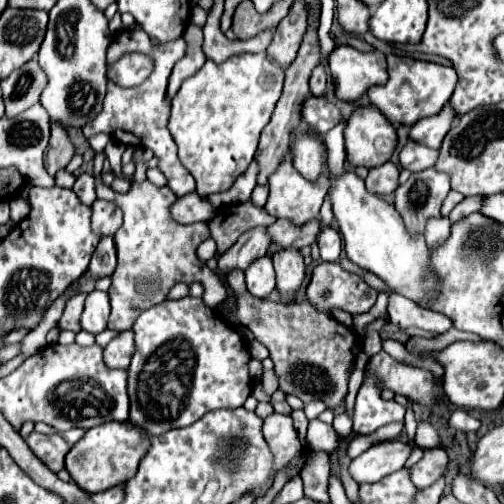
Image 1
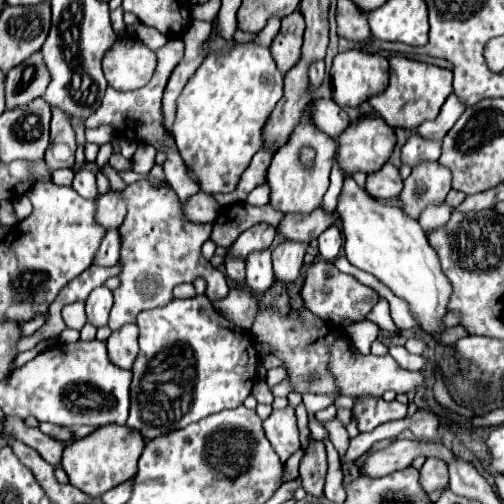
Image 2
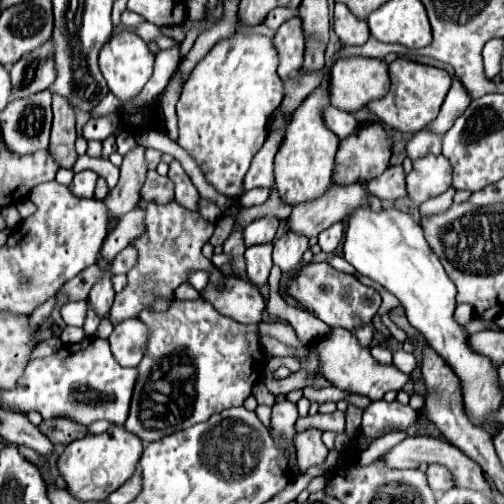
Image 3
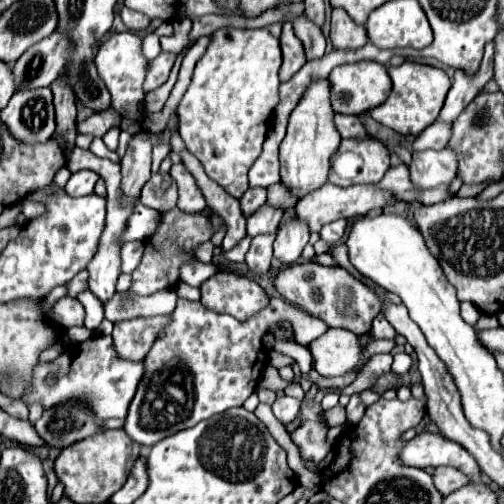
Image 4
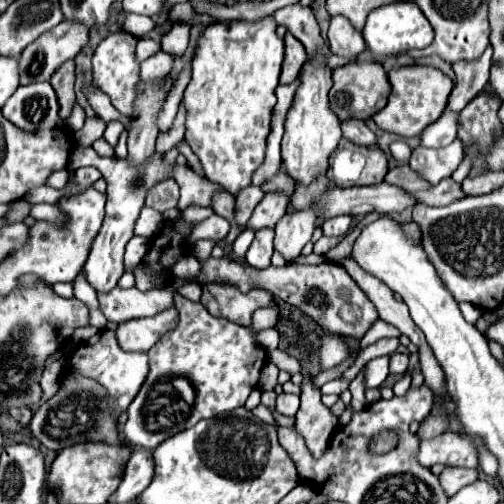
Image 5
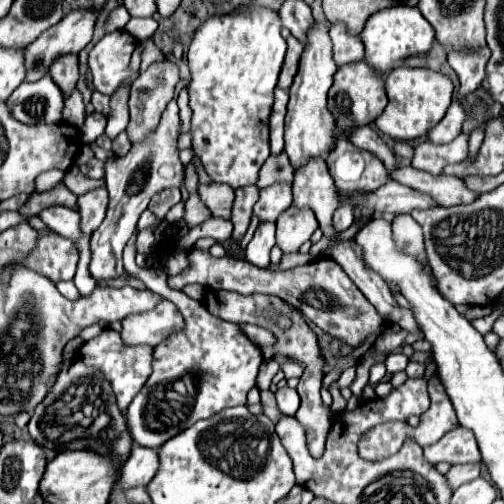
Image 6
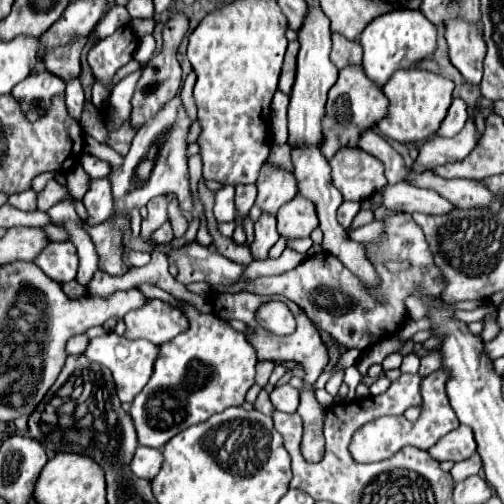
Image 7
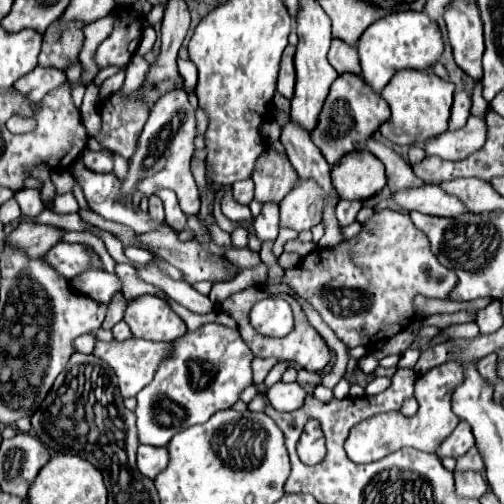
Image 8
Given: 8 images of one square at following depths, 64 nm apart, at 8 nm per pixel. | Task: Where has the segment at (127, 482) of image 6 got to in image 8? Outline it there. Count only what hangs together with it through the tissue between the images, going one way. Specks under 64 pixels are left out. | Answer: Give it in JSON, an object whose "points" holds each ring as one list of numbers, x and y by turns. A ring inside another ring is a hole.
{"points":[[140,444,140,448,138,448,138,470,144,476,156,478,164,466,168,466,168,448,156,448,156,446]]}

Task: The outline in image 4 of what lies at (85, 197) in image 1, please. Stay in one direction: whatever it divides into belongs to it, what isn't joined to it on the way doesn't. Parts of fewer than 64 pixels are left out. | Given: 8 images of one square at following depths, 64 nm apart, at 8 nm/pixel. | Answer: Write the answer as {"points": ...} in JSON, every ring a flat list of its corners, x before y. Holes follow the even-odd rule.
{"points":[[78,170,76,174,70,176,68,184,64,186,64,192,68,196,86,196,86,194,92,194,94,192,94,184,100,176,92,170]]}

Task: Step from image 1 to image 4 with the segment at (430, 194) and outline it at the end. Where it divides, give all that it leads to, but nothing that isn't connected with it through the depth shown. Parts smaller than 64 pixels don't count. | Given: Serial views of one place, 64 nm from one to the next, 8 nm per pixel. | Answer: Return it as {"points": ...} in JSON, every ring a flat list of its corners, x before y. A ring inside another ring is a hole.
{"points":[[452,148,412,152,410,174,416,188,436,188,442,182,452,182,456,172,458,162]]}

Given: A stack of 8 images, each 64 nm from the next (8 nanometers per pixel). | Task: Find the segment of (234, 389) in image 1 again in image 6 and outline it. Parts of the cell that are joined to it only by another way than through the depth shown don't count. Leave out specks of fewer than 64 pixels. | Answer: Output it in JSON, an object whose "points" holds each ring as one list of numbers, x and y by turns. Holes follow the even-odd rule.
{"points":[[136,229,124,248,125,270,144,282,149,290,174,302,186,320,184,330,172,334,154,348,154,372,126,410,134,442,158,450,166,440,190,428,198,420,210,418,224,408,246,404,246,394,256,384,262,354,236,324,212,316,202,302,192,300,180,290,172,290,166,283,167,274,163,270,140,268,135,263,137,235]]}

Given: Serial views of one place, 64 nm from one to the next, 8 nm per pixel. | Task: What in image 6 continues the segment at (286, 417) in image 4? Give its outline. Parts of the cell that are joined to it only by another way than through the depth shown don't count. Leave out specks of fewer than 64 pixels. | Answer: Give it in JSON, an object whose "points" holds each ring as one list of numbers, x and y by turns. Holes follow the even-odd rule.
{"points":[[280,388,280,390,276,390,276,404,278,404,278,410,282,412,282,414,288,414,288,416,294,416,296,414,296,410,298,410,298,404,300,404,300,400,298,400,298,392,296,390,292,390,292,388]]}

